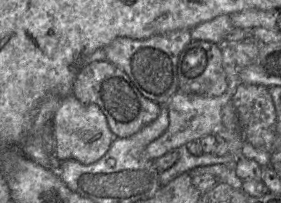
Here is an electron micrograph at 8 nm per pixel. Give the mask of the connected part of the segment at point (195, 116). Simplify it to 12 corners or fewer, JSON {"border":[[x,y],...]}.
{"border":[[230,44],[222,47],[227,88],[218,97],[178,90],[169,125],[145,149],[155,160],[216,133],[241,83]]}

